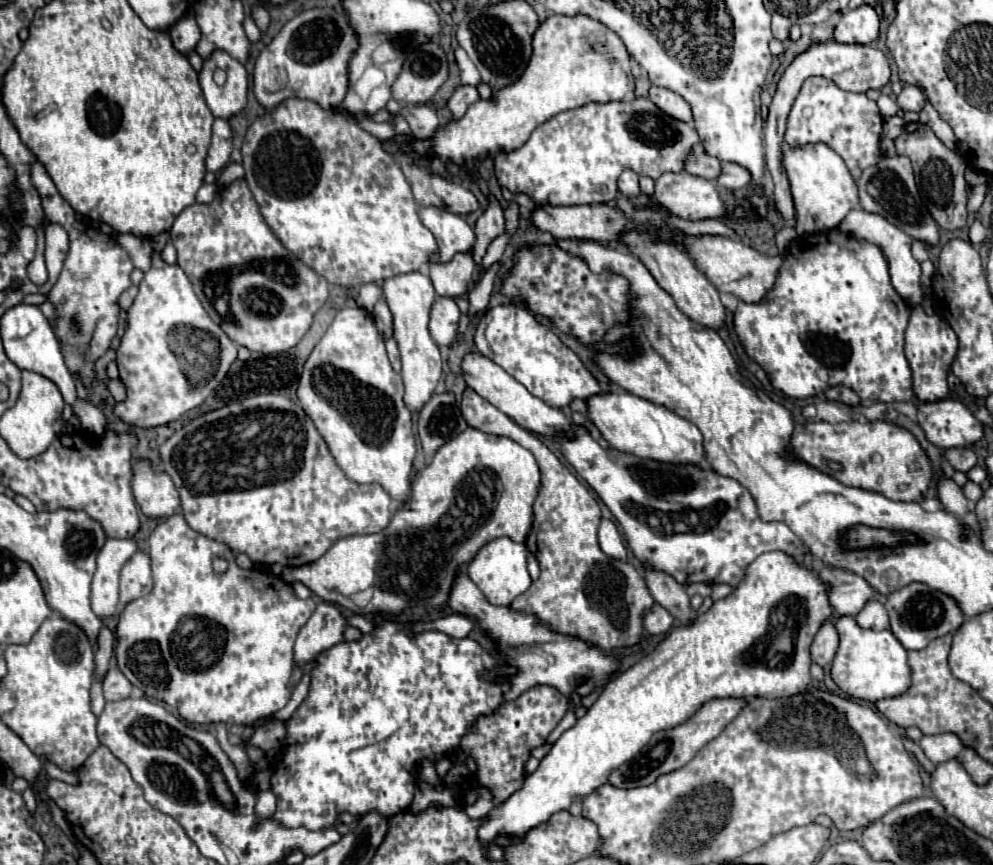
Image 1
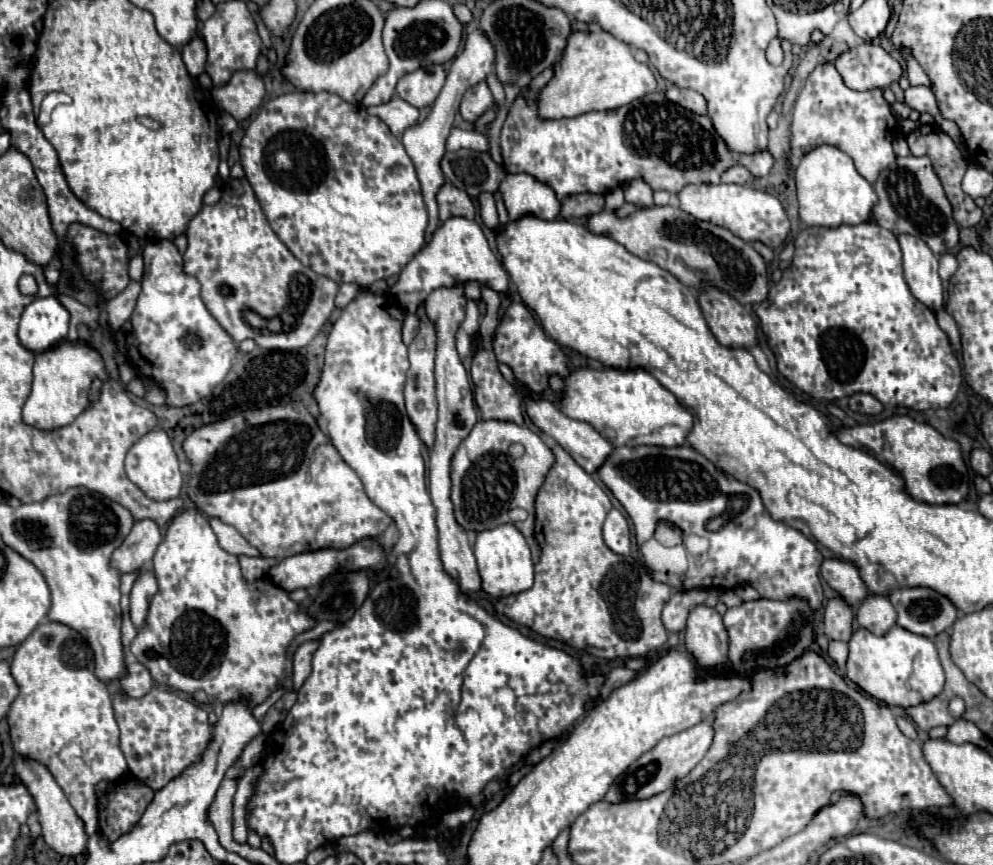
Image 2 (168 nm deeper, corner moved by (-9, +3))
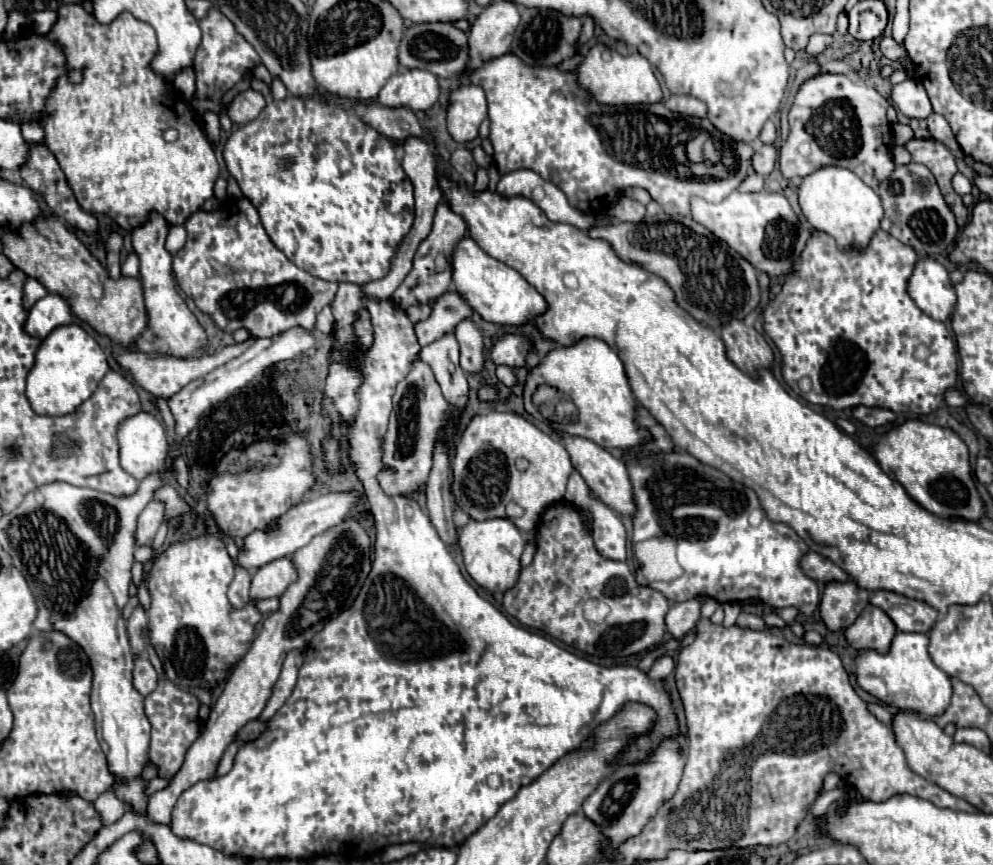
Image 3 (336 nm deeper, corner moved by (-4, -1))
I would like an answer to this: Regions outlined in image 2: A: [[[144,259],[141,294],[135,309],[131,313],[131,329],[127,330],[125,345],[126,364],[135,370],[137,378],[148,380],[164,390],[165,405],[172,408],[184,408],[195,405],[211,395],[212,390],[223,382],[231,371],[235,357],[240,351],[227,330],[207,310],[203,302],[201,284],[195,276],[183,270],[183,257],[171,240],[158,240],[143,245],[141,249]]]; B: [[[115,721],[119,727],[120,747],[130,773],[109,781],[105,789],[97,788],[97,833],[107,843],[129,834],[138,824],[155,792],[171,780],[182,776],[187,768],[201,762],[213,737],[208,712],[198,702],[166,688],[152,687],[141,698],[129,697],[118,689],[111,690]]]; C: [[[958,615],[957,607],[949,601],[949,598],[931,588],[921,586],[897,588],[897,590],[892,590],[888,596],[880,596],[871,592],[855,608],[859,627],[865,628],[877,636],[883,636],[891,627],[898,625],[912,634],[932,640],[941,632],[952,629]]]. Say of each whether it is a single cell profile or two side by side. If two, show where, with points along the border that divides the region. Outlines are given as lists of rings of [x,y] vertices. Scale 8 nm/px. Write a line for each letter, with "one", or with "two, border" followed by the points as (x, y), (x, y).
A: one
B: two, border (129, 773), (132, 773), (155, 791)
C: two, border (888, 596), (896, 614), (896, 624)

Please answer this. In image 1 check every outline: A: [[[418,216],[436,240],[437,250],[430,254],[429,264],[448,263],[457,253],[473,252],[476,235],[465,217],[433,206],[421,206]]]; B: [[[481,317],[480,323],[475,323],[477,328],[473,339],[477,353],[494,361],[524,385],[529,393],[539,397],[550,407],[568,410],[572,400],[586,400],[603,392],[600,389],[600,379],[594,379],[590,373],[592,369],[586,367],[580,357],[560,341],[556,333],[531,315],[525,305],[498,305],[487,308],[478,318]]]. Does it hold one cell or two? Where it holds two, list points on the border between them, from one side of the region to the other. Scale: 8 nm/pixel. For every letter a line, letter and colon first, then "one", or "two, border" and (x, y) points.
A: one
B: one

